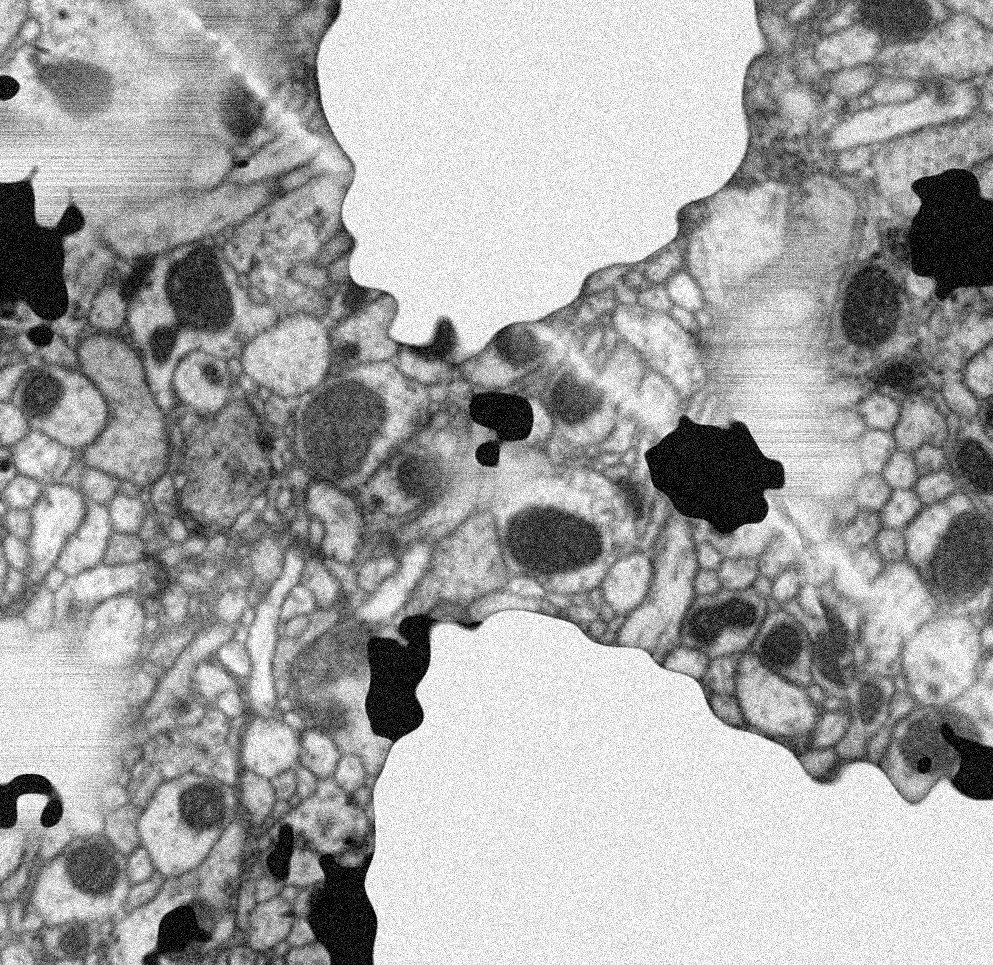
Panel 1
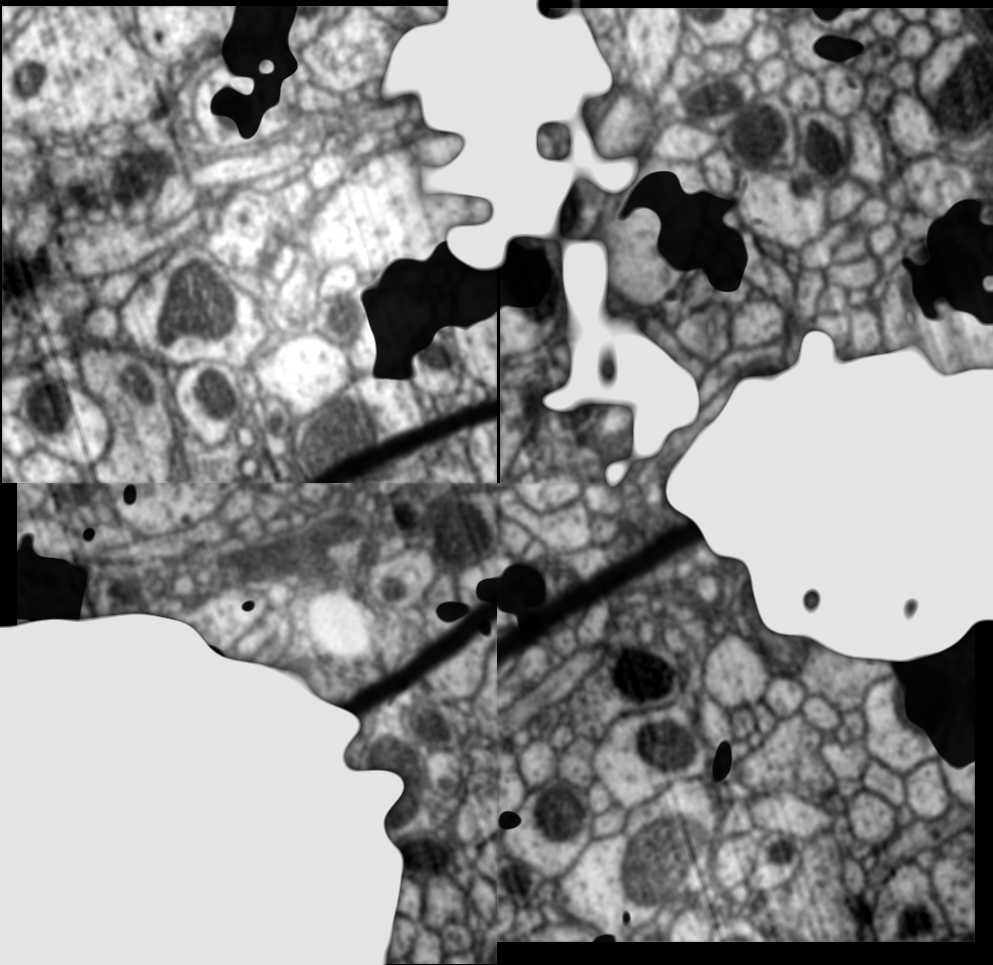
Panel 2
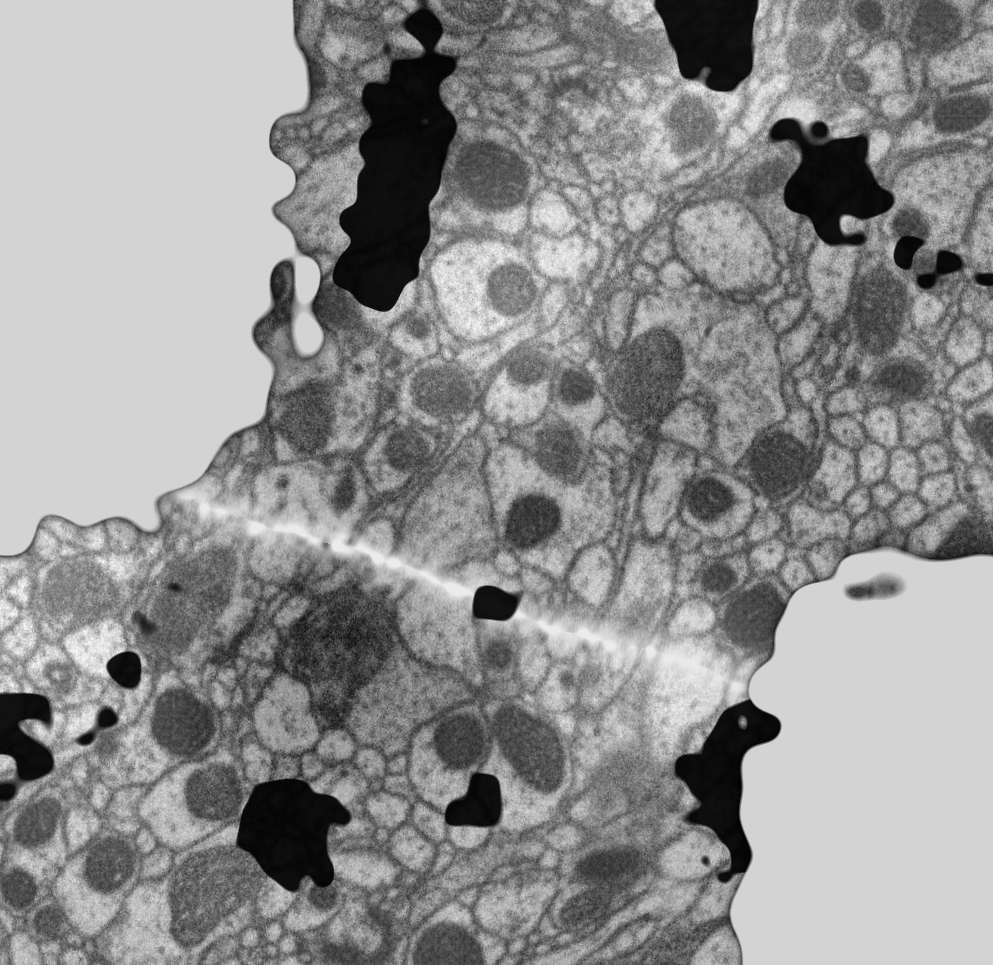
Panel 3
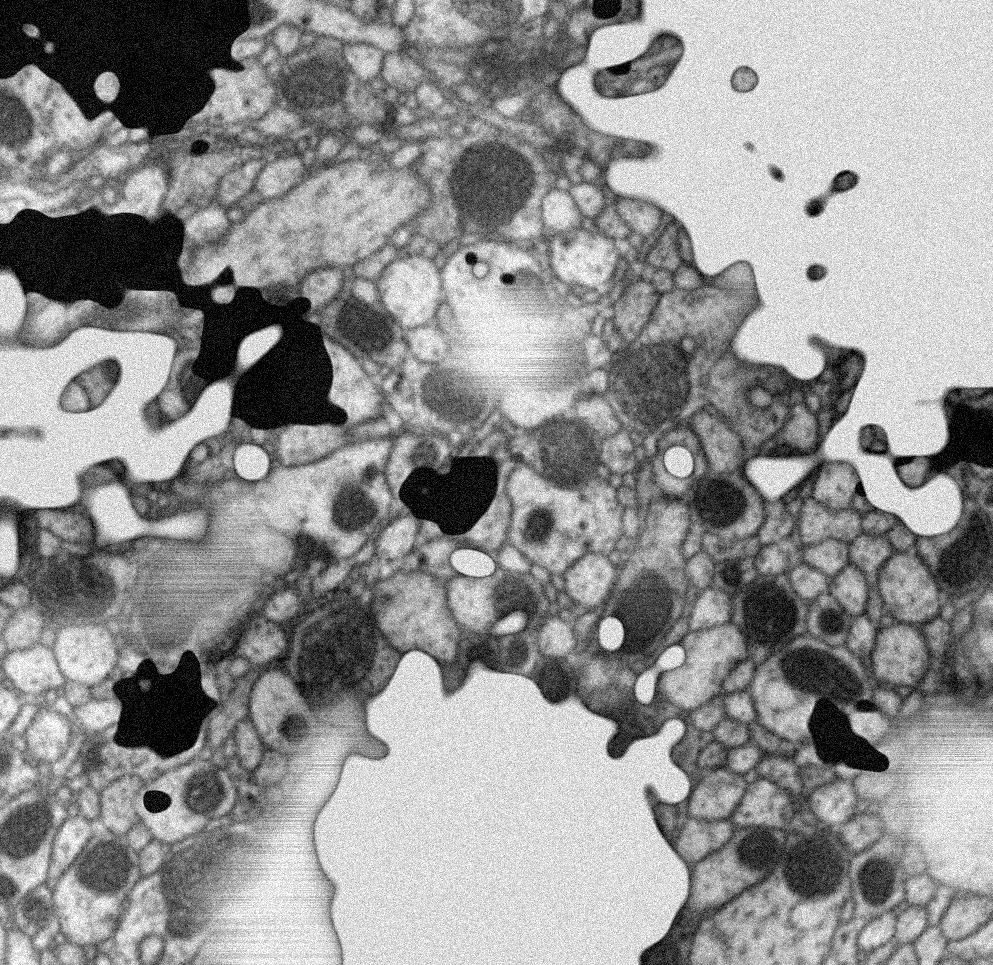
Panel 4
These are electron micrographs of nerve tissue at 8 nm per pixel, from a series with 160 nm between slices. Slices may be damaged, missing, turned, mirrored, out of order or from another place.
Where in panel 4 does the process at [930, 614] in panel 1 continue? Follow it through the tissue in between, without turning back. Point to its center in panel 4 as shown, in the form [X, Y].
[910, 595]

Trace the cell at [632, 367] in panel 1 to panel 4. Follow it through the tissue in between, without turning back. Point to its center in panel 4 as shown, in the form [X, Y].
[632, 311]

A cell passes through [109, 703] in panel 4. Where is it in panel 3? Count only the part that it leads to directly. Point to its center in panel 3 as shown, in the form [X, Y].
[89, 720]

